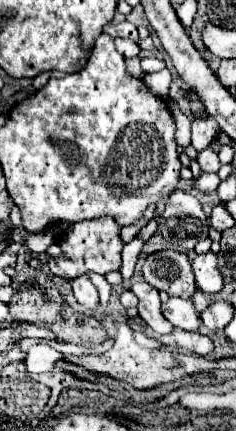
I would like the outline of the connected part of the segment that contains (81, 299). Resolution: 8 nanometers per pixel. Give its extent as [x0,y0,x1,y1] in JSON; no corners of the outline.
[72,276,98,310]

